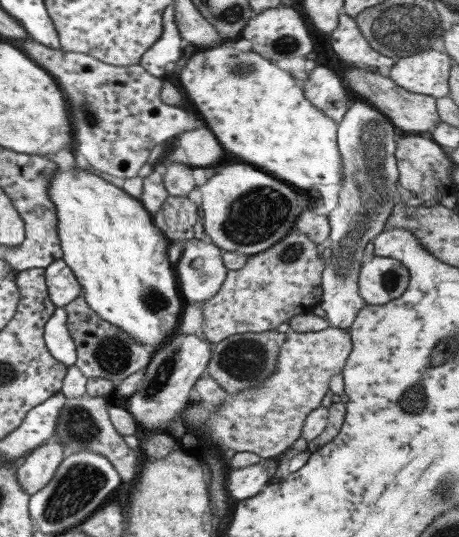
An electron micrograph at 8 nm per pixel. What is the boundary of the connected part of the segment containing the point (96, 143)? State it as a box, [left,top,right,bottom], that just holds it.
[18,38,207,183]

